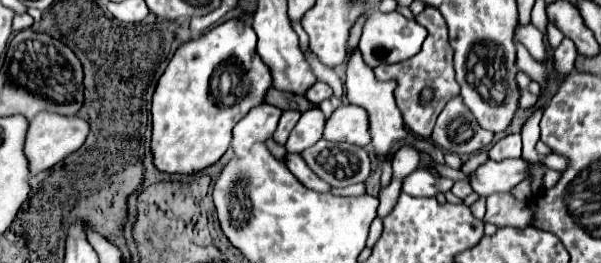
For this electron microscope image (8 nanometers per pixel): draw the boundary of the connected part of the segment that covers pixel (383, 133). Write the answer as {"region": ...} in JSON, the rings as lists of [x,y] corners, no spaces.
{"region":[[[355,51],[351,57],[349,57],[349,65],[347,65],[347,79],[345,79],[345,89],[347,89],[347,99],[349,103],[353,105],[359,105],[363,107],[367,113],[369,113],[369,123],[371,123],[371,145],[373,145],[373,151],[375,151],[375,157],[379,161],[385,161],[385,159],[393,159],[393,153],[397,151],[397,147],[403,143],[407,145],[413,145],[417,151],[425,151],[429,153],[437,163],[445,165],[445,159],[443,159],[443,151],[439,147],[435,147],[429,139],[417,139],[415,135],[411,135],[403,123],[401,123],[401,113],[395,105],[395,97],[393,97],[393,89],[395,89],[395,83],[383,83],[383,81],[377,81],[375,75],[373,75],[373,69],[361,59],[361,53]]]}

